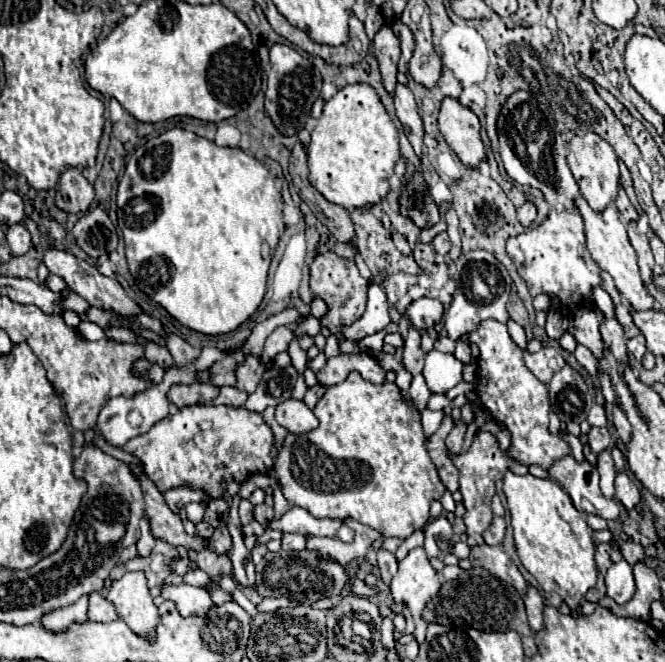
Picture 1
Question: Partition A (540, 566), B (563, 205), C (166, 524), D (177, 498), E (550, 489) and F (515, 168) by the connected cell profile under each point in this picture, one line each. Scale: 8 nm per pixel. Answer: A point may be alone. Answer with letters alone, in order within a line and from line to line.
A E
B F
C
D

